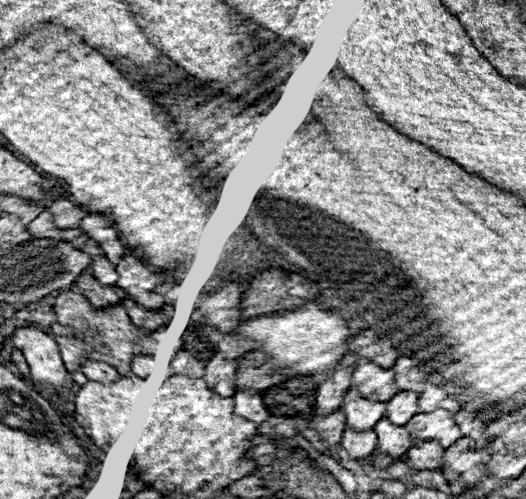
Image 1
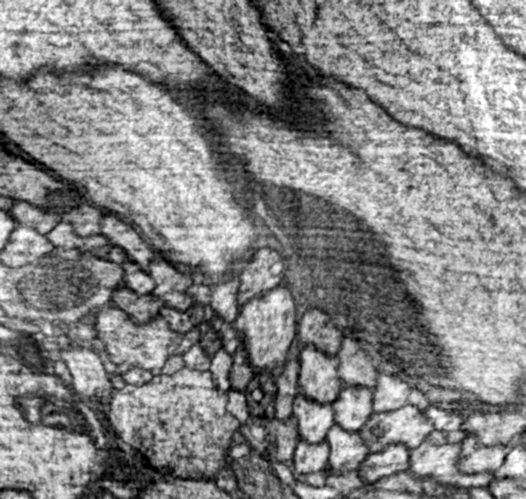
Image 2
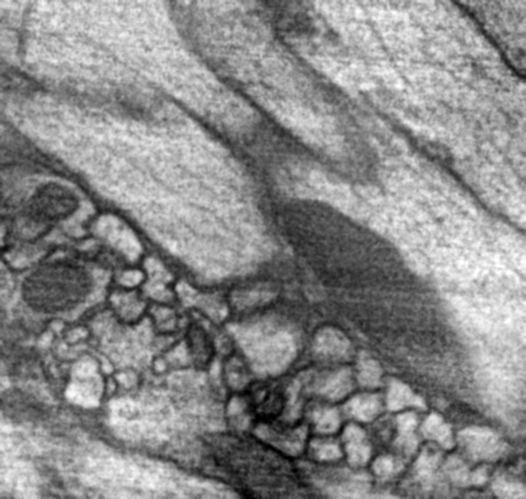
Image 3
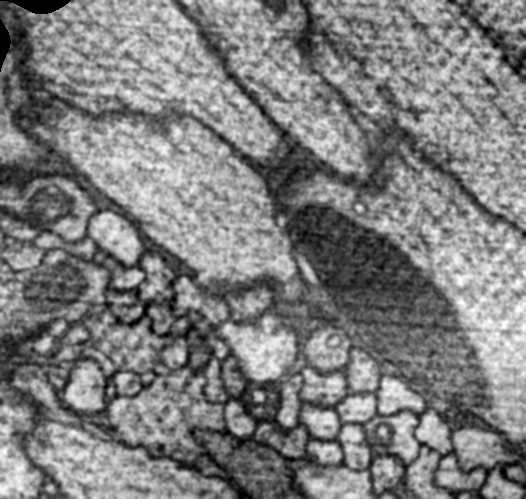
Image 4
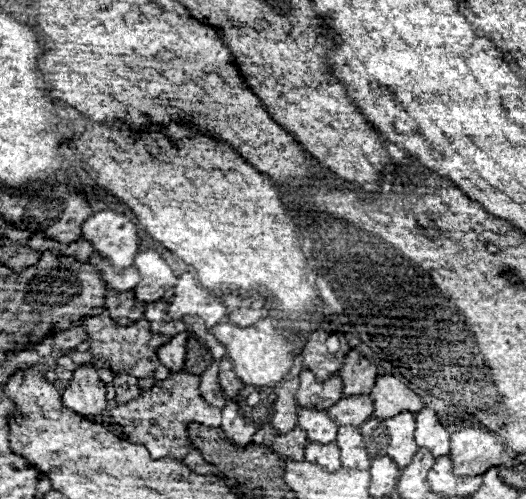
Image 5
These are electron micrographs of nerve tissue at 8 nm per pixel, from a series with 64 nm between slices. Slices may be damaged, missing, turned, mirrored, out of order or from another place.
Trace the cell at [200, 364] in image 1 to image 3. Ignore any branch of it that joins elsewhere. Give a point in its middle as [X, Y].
[180, 356]

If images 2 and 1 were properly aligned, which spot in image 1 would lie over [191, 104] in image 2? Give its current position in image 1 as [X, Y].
[173, 109]

